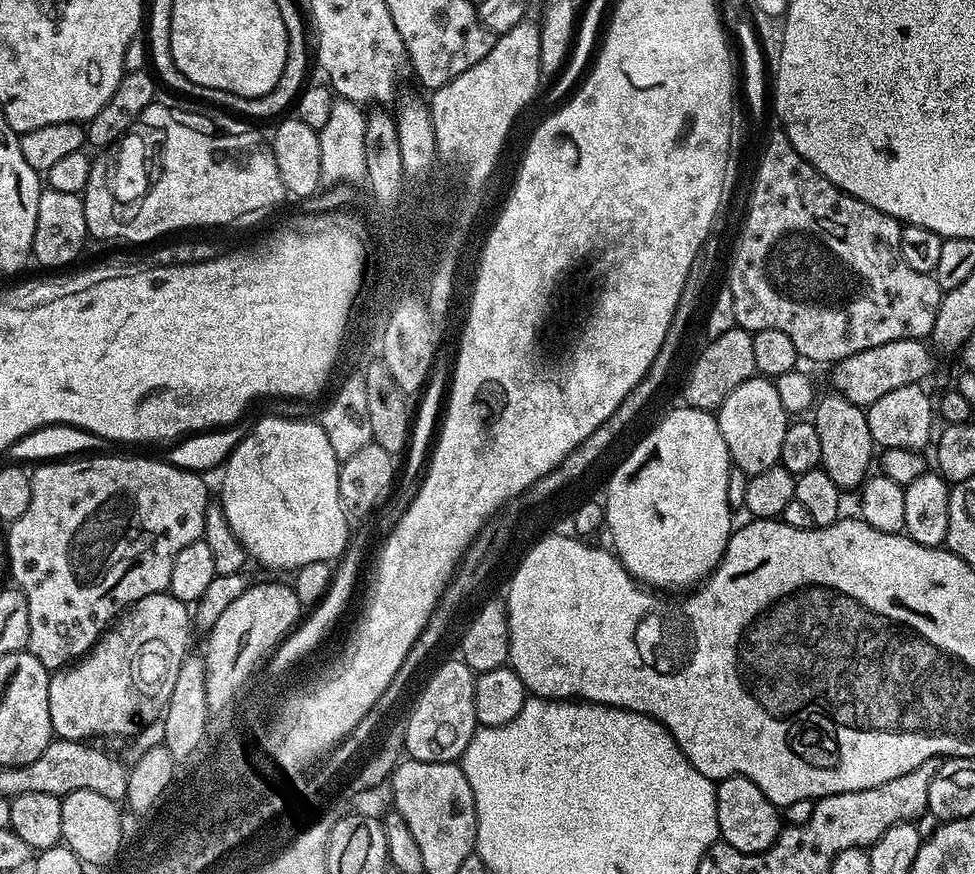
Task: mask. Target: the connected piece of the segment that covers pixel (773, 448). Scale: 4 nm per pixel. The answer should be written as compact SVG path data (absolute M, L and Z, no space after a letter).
M757 374L734 386L734 390L730 390L728 397L721 402L715 417L728 447L729 461L741 468L749 478L779 465L782 438L786 438L790 414L783 408L771 379Z

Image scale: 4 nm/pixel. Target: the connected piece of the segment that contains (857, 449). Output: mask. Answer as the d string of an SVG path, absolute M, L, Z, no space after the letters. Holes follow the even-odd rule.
M831 395L822 402L820 400L814 408L814 413L816 412L814 423L818 430L818 442L822 442L822 458L820 462L824 472L830 474L830 478L834 478L834 482L842 490L848 490L848 488L856 490L863 485L869 475L870 469L868 467L871 464L873 467L874 464L874 452L872 456L874 441L870 434L868 414L861 405L851 404L849 400L844 399L843 395ZM842 444L846 444L847 456L845 460L838 460L836 451L841 448Z

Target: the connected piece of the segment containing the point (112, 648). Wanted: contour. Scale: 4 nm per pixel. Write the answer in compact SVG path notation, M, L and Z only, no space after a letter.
M169 591L150 594L146 598L139 600L137 604L132 605L96 641L91 652L75 661L67 670L57 671L52 676L52 681L50 682L50 722L52 723L53 733L62 740L88 742L93 739L91 736L128 736L131 732L138 731L143 724L152 724L155 720L156 724L161 719L162 713L168 705L171 691L174 690L174 684L178 679L178 670L183 666L186 657L189 655L188 628L190 632L189 605L185 601L174 598Z

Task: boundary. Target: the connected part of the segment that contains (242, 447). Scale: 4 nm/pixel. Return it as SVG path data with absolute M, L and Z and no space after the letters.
M268 416L265 420L255 421L251 425L249 435L240 444L237 444L222 465L224 477L220 480L218 503L226 514L226 522L230 522L230 530L234 530L238 542L242 544L245 552L253 561L257 560L264 568L277 568L280 572L290 571L289 573L291 573L293 570L299 570L302 566L310 566L310 562L322 562L323 560L332 562L342 557L350 541L350 531L348 532L350 520L340 501L340 491L338 490L340 466L341 461L336 459L334 446L330 446L330 438L326 438L322 426L315 419L287 420L284 416Z

